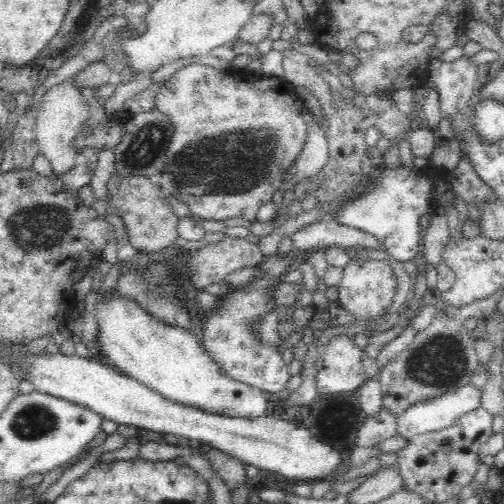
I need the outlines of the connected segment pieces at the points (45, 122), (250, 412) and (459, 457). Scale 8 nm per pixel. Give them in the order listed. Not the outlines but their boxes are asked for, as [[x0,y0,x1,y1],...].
[[35,79,90,176],[96,296,269,418],[397,408,493,503]]

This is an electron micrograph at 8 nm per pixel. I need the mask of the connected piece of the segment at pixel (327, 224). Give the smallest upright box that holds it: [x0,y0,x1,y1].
[292,218,383,253]

